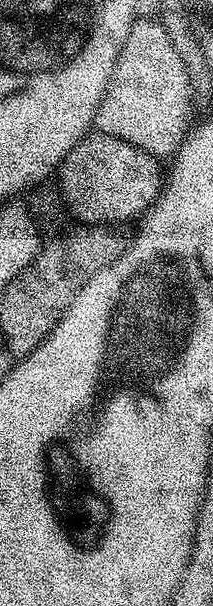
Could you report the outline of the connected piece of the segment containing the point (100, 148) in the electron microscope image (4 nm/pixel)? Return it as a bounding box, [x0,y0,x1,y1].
[59,132,163,224]

